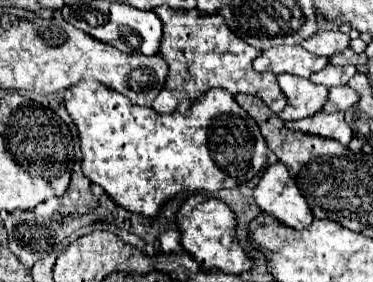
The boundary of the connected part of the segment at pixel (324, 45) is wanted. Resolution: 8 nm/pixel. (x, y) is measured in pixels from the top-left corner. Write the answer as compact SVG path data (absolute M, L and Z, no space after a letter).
M321 30L321 32L317 32L317 36L309 36L309 40L303 46L305 46L305 50L309 50L313 54L331 56L349 46L349 36L339 30L333 30L333 32Z

